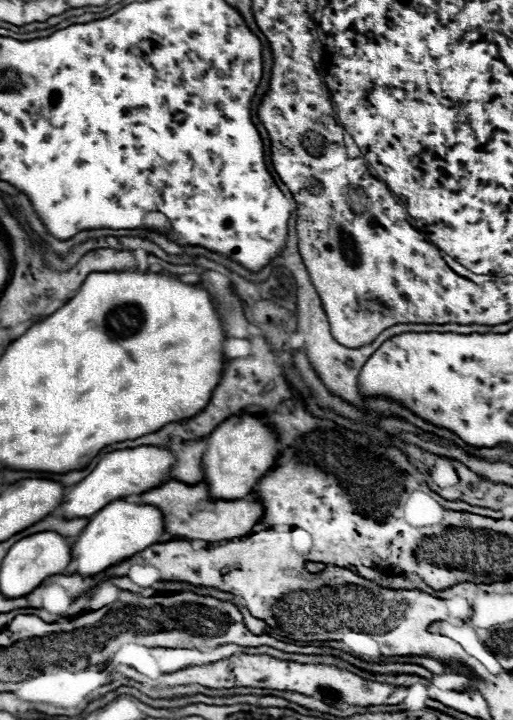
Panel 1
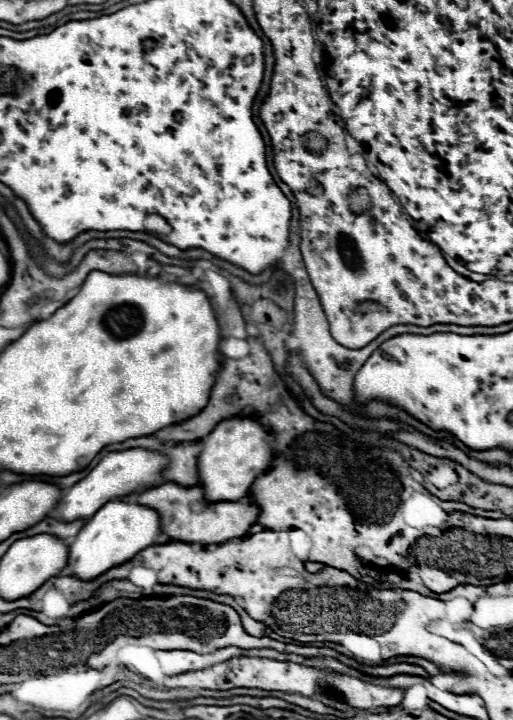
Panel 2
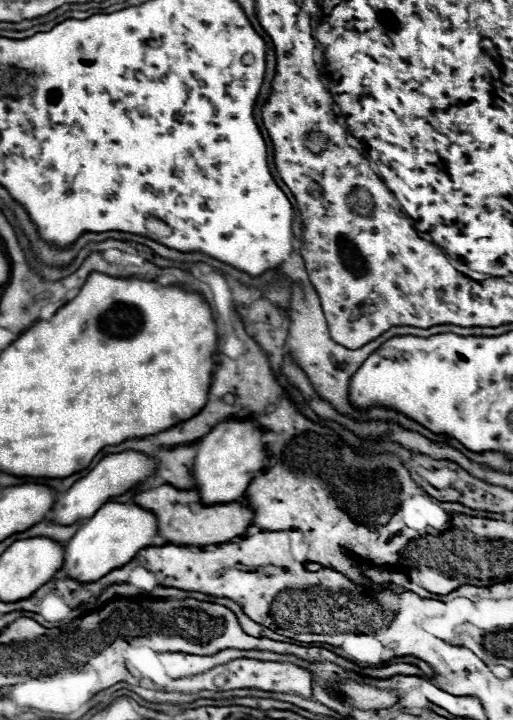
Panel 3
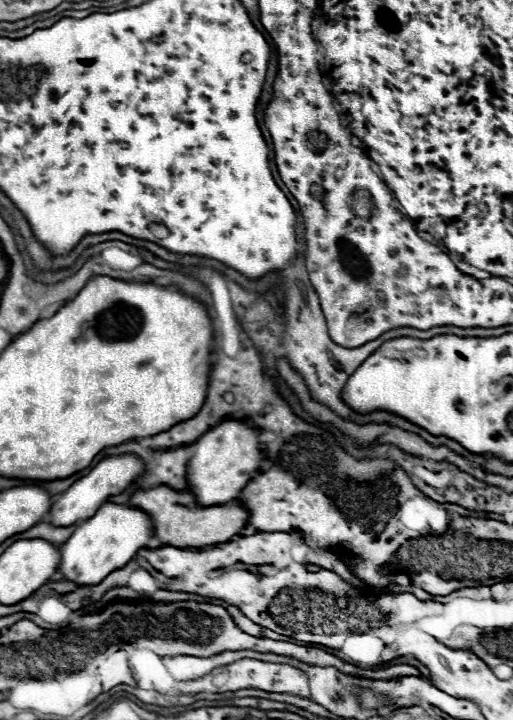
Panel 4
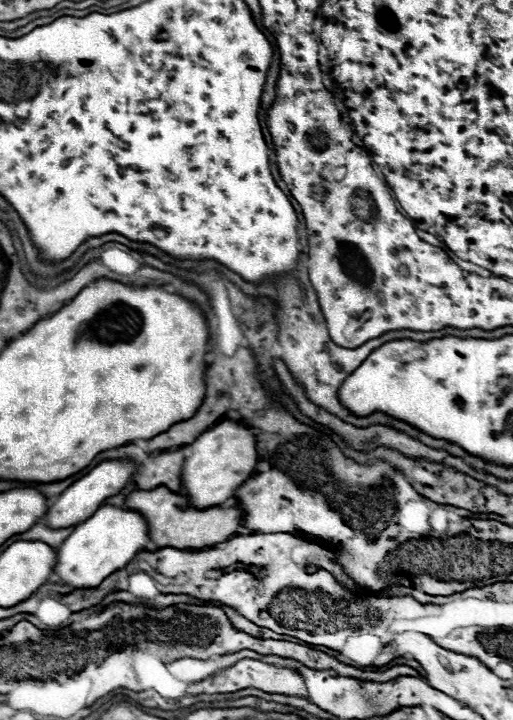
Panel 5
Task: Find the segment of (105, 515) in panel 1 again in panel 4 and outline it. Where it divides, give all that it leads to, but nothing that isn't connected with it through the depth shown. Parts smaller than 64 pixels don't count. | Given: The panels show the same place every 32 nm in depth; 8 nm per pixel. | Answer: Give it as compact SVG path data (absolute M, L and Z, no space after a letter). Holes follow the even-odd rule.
M106 502L92 518L80 522L76 532L60 546L62 562L58 572L64 580L74 584L98 584L110 572L128 564L128 560L132 560L138 550L146 548L152 538L154 522L144 510L128 504Z

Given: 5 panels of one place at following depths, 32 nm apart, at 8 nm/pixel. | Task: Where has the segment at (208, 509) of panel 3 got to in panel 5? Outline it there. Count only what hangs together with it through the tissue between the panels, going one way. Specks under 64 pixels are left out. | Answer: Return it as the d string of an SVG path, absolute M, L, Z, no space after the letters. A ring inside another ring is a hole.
M152 488L148 492L132 492L126 500L126 508L140 512L148 520L150 538L158 544L158 548L172 546L172 548L184 550L184 548L214 546L214 544L224 542L224 540L232 538L234 534L238 534L242 520L244 520L244 512L238 506L232 506L232 508L212 506L212 508L198 510L190 504L188 496L176 494L168 488Z

